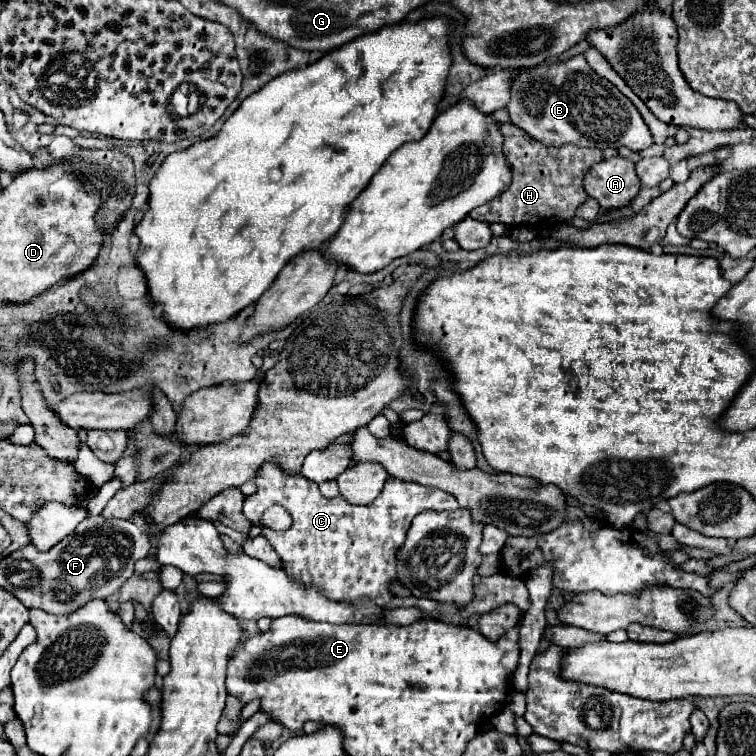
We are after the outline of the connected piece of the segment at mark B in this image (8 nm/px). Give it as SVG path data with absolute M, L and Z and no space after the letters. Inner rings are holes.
M579 54L575 58L569 58L565 62L543 62L533 68L521 68L511 84L511 100L505 106L507 114L511 116L511 122L525 130L529 136L543 144L575 144L581 148L621 148L627 146L629 150L643 150L653 144L653 136L649 128L645 128L645 122L637 108L631 104L629 98L625 98L609 80L597 76L593 68L585 62L585 58Z

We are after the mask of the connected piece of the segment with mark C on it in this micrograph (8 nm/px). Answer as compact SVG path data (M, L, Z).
M265 464L255 484L257 494L245 498L243 514L251 524L257 524L265 508L273 504L287 508L293 516L293 526L285 532L267 528L263 536L281 556L289 576L305 580L305 584L321 584L325 596L333 596L333 600L359 600L361 596L369 596L377 600L377 604L387 606L391 600L387 586L395 580L395 552L403 544L411 520L423 510L457 510L457 500L453 500L451 494L397 478L389 478L379 498L369 506L355 506L345 498L325 498L317 484L299 474L291 476L281 472L277 464Z

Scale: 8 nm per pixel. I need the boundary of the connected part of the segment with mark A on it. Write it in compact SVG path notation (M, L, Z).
M605 158L585 174L585 192L595 198L601 210L619 210L629 206L639 194L641 182L635 174L635 162L629 158Z

